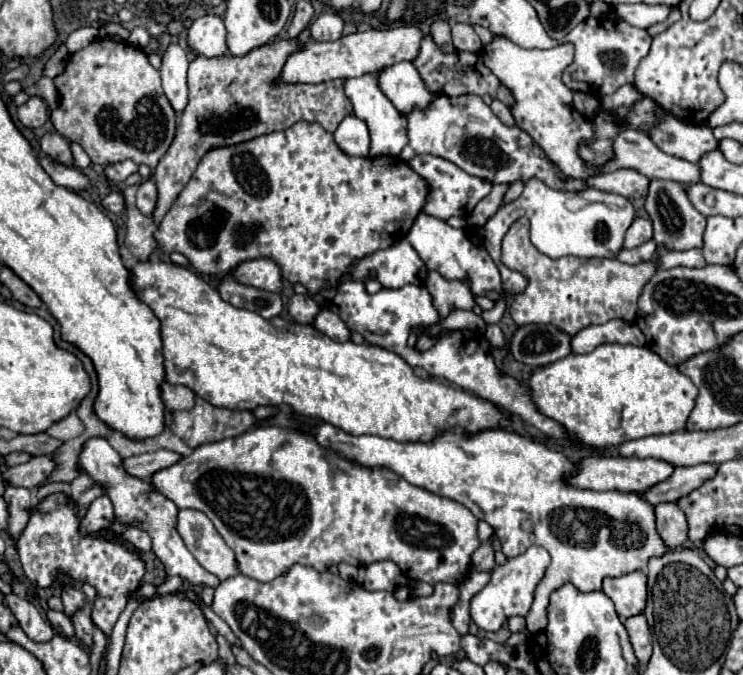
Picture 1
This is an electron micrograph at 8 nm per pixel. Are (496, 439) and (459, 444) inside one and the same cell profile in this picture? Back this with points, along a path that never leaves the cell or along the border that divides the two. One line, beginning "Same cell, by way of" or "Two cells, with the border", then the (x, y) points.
Same cell, by way of (478, 448)

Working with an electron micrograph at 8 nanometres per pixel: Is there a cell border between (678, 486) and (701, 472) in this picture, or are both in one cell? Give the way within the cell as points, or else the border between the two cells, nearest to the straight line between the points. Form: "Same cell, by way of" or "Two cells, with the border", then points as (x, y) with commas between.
Same cell, by way of (677, 483)

